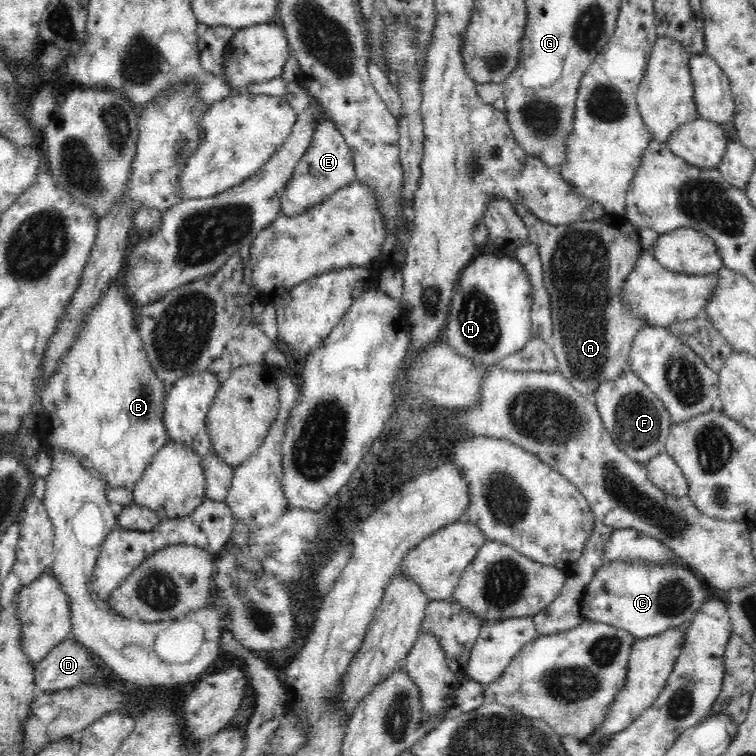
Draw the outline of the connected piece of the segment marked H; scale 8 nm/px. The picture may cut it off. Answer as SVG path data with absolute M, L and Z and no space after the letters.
M490 253L477 256L464 267L457 280L457 291L452 296L448 324L443 332L448 345L454 348L456 355L464 356L472 363L498 365L504 358L522 350L528 344L528 339L532 337L532 331L530 331L532 296L534 296L534 290L532 290L529 276L514 256L498 256Z

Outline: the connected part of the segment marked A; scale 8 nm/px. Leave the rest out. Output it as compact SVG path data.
M523 202L516 204L515 211L525 222L528 241L537 248L540 255L543 282L550 294L554 324L550 344L558 361L556 371L582 396L592 398L601 381L614 380L625 372L634 337L646 327L646 321L630 315L622 303L622 289L628 273L634 268L643 249L640 247L638 229L625 216L605 214L601 219L554 225L540 220Z

